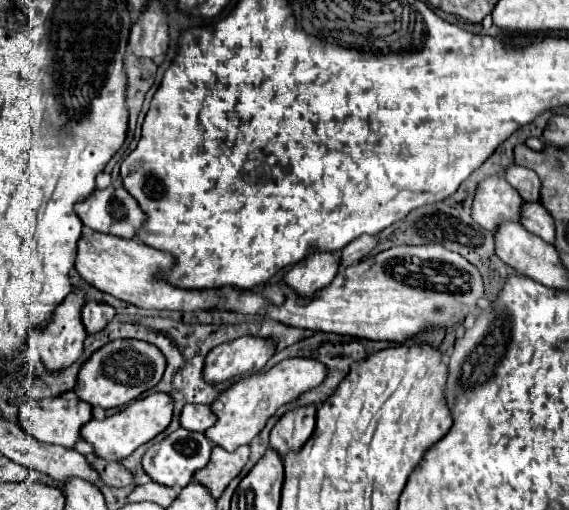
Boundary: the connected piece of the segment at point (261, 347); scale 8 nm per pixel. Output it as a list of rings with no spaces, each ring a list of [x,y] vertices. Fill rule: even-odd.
[[[240,337],[230,343],[214,347],[204,365],[204,381],[218,385],[232,377],[258,373],[272,357],[274,347],[268,347],[266,339]]]

